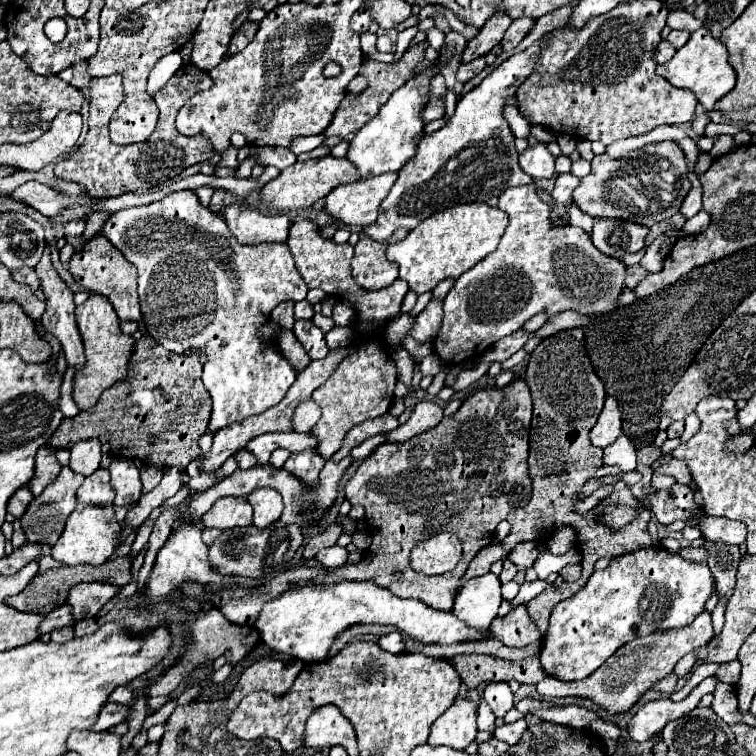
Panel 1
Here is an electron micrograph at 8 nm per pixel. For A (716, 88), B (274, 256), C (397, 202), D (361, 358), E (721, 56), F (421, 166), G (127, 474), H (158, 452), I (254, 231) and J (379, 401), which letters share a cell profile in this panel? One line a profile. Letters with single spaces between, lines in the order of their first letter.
A E
B
C F
D J
G
H
I

